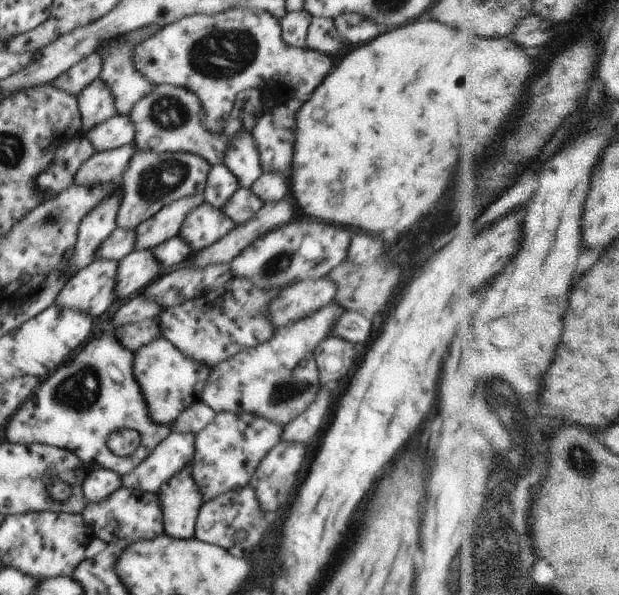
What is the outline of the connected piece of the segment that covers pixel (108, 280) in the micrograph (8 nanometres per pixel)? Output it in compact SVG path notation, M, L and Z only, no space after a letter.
M94 259L69 279L57 294L55 301L69 310L87 312L94 319L105 314L117 299L115 294L115 276L119 262L117 260Z

